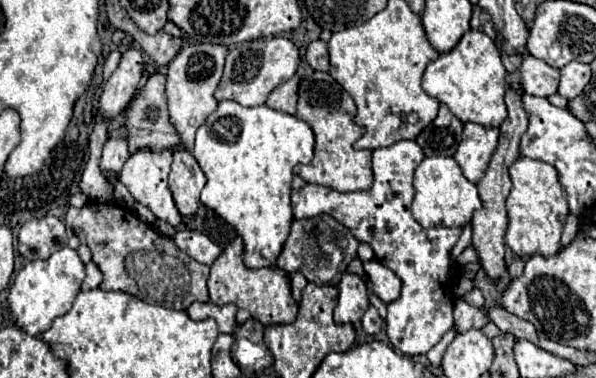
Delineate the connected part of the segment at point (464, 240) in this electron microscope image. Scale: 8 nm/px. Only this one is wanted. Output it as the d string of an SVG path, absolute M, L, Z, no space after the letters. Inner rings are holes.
M466 225L466 227L462 229L462 235L460 235L458 243L456 243L454 249L452 249L452 269L456 269L456 259L458 259L458 255L460 255L470 243L472 243L472 227Z

